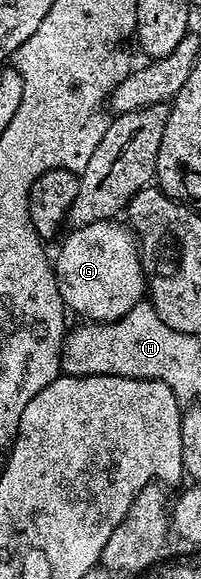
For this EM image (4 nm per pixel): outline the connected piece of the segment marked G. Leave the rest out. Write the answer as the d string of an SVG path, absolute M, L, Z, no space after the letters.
M102 219L73 228L54 257L53 271L65 306L98 323L116 323L140 303L147 292L147 276L141 265L139 242L127 224Z

